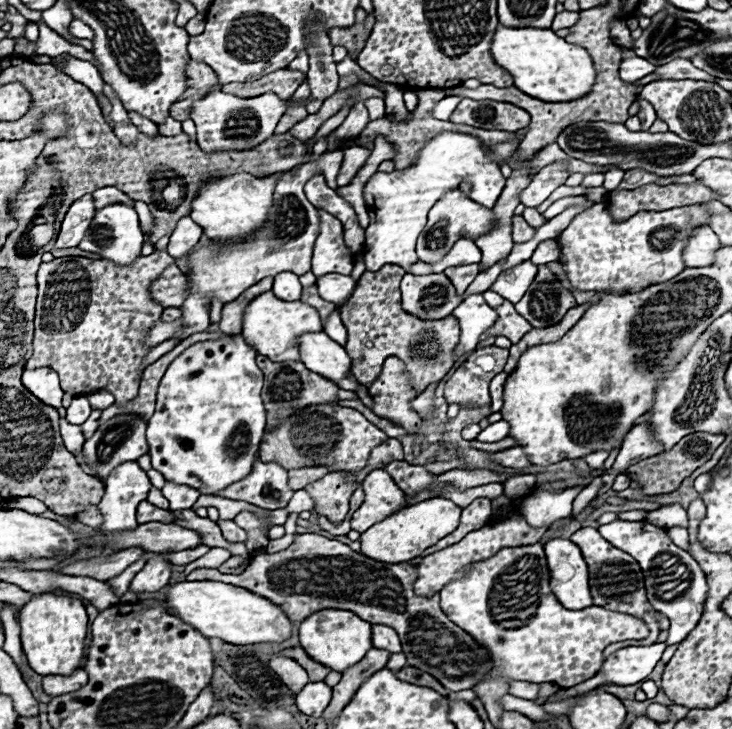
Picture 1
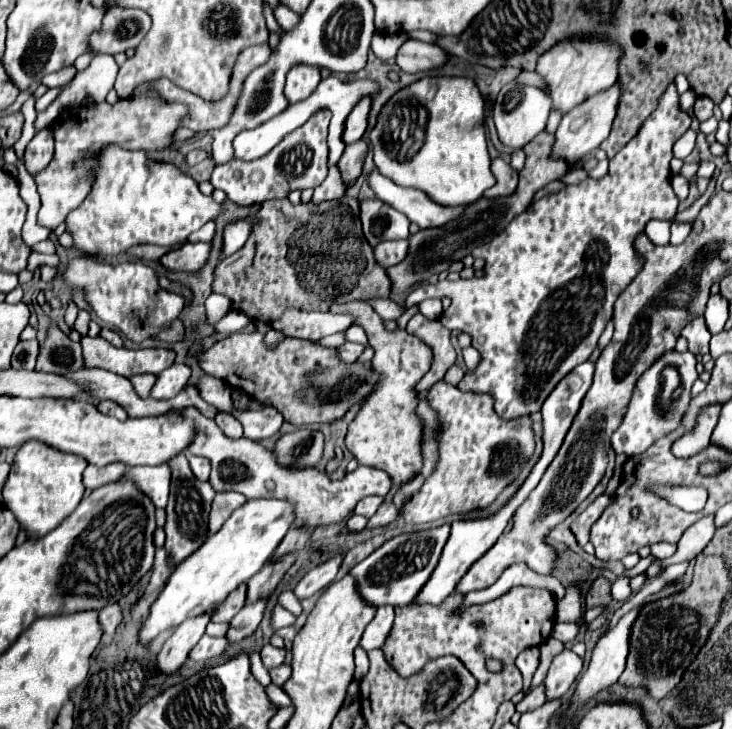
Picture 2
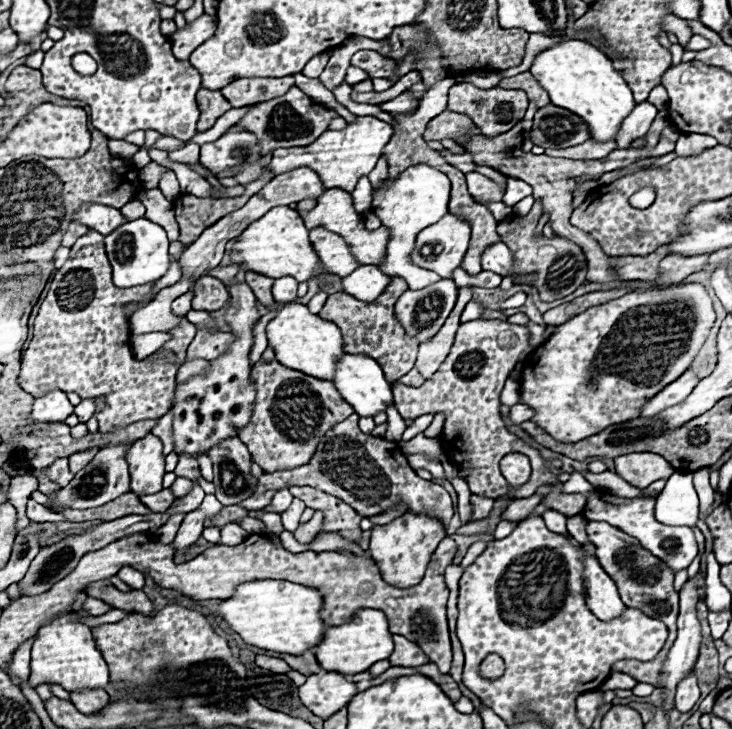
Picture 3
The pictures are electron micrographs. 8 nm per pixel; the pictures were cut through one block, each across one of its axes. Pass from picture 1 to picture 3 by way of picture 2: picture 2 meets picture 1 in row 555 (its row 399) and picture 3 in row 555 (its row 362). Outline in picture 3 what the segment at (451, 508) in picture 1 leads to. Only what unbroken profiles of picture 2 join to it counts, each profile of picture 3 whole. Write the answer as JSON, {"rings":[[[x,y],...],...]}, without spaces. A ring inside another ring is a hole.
{"rings":[[[410,514],[392,520],[384,526],[372,526],[370,534],[370,554],[378,562],[382,578],[394,586],[414,586],[422,580],[422,574],[430,562],[430,554],[436,550],[438,542],[446,536],[444,524],[428,514]]]}

